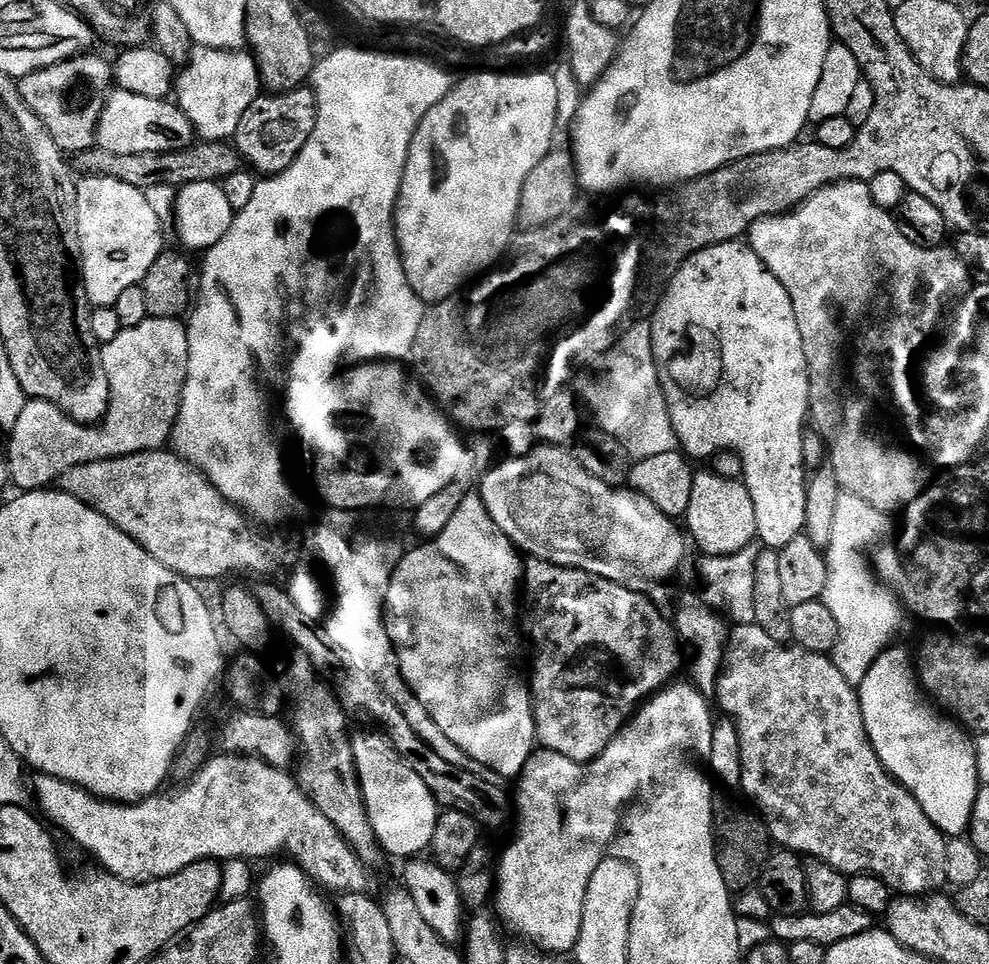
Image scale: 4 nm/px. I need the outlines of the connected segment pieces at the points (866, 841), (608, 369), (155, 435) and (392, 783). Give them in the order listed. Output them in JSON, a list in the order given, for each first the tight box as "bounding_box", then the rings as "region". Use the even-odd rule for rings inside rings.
[{"bounding_box":[715,623,948,898],"region":[[[756,623],[750,625],[735,625],[728,634],[728,645],[724,651],[724,665],[720,671],[720,677],[718,678],[718,690],[716,691],[715,703],[718,705],[718,708],[720,704],[721,710],[724,711],[721,713],[723,713],[727,719],[732,720],[738,730],[738,742],[742,746],[742,778],[740,779],[739,787],[741,789],[744,788],[745,793],[743,792],[743,795],[747,797],[757,809],[762,810],[764,819],[768,821],[768,832],[772,835],[773,841],[775,841],[781,849],[797,853],[804,858],[821,860],[829,864],[830,867],[836,868],[838,871],[845,874],[868,872],[871,876],[882,878],[888,883],[888,887],[892,889],[893,893],[899,894],[904,898],[923,898],[929,894],[936,894],[943,889],[940,887],[945,887],[945,885],[948,884],[948,879],[946,878],[946,846],[948,845],[948,840],[943,832],[937,830],[934,826],[934,822],[930,822],[930,818],[926,818],[926,810],[922,810],[920,803],[918,803],[882,766],[882,762],[878,758],[878,754],[866,734],[866,722],[862,718],[860,693],[850,682],[846,682],[846,678],[842,678],[842,670],[838,670],[838,666],[834,666],[831,655],[823,656],[822,654],[814,654],[810,650],[802,650],[801,648],[793,646],[791,643],[783,644],[782,642],[778,642],[774,638],[770,638],[770,634],[766,634],[766,630],[762,630],[762,626],[758,626]]]},{"bounding_box":[588,323,678,460],"region":[[[651,323],[633,324],[612,347],[611,352],[603,357],[603,364],[604,369],[601,370],[596,385],[588,392],[588,404],[596,415],[595,423],[623,440],[636,460],[654,458],[654,454],[673,451],[678,441],[658,378],[652,349]]]},{"bounding_box":[7,318,188,493],"region":[[[149,318],[142,326],[124,328],[114,342],[103,345],[100,357],[110,382],[108,413],[95,426],[74,422],[58,406],[45,400],[29,399],[18,422],[7,437],[8,479],[11,487],[21,493],[39,492],[55,485],[66,470],[86,462],[113,460],[139,452],[163,449],[172,439],[172,427],[180,413],[180,395],[188,377],[188,329],[179,319],[157,320]]]},{"bounding_box":[352,734,438,858],"region":[[[383,734],[376,736],[359,736],[357,735],[352,742],[354,750],[354,762],[360,775],[360,785],[364,801],[370,814],[370,826],[374,826],[374,834],[378,838],[380,847],[384,849],[389,857],[404,856],[403,858],[416,858],[421,855],[420,852],[429,847],[434,838],[436,829],[436,817],[438,815],[438,805],[436,800],[430,794],[426,782],[414,774],[414,770],[405,762],[398,753],[396,753],[388,737]]]}]

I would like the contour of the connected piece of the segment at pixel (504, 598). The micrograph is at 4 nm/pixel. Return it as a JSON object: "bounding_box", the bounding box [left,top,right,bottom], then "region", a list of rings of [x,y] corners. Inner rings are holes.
{"bounding_box":[384,494,537,778],"region":[[[469,494],[462,498],[462,506],[458,506],[458,511],[454,513],[454,518],[450,518],[446,530],[442,530],[440,536],[433,536],[420,542],[413,552],[405,551],[400,557],[400,565],[394,570],[392,581],[388,587],[388,593],[384,599],[384,625],[390,634],[390,642],[400,663],[400,673],[406,678],[410,690],[430,710],[430,718],[438,722],[442,734],[454,742],[474,762],[482,762],[490,770],[502,774],[506,778],[519,777],[521,770],[526,766],[526,762],[532,757],[534,749],[537,747],[536,738],[536,711],[532,709],[532,689],[529,681],[520,677],[520,672],[516,669],[516,659],[520,656],[520,632],[516,629],[516,612],[518,616],[518,597],[522,592],[522,577],[524,575],[525,561],[516,545],[498,530],[494,518],[486,510],[479,494]]]}

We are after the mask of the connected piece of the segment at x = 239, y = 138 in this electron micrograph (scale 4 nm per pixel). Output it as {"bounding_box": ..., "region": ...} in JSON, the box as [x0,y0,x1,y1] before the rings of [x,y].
{"bounding_box":[234,87,317,178],"region":[[[311,87],[261,94],[250,102],[249,109],[238,123],[234,143],[236,149],[240,151],[241,161],[253,173],[264,178],[277,176],[280,172],[286,171],[298,158],[310,134],[314,134],[314,126],[317,122],[316,93]]]}

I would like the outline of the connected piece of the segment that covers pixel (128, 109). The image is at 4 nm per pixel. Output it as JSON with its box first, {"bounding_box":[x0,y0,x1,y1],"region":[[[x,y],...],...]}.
{"bounding_box":[96,90,197,154],"region":[[[116,90],[104,101],[104,109],[96,127],[96,144],[113,154],[146,154],[173,152],[188,148],[197,139],[197,132],[176,102],[171,99],[140,97]]]}

